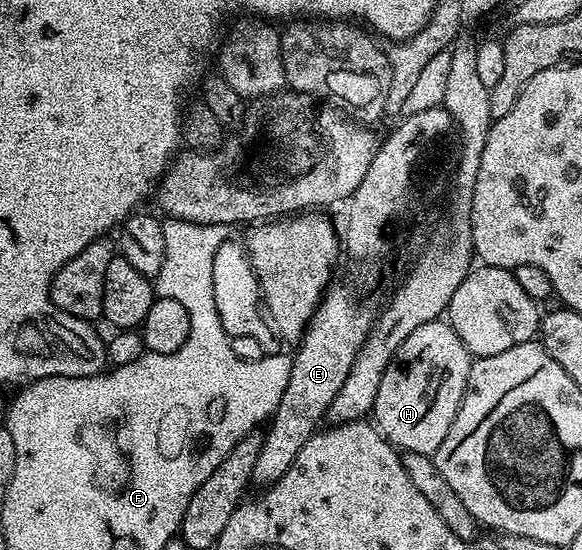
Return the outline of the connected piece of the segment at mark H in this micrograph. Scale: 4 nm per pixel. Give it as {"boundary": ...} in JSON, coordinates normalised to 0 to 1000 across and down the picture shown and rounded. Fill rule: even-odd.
{"boundary":[[[761,580],[718,593],[718,600],[684,629],[663,680],[656,680],[656,696],[649,700],[649,724],[643,724],[639,749],[655,789],[682,816],[742,829],[753,811],[759,811],[759,796],[773,789],[813,653],[794,615],[787,615]]]}

